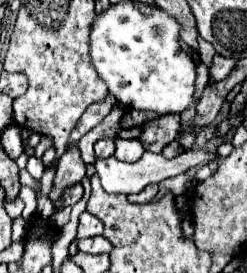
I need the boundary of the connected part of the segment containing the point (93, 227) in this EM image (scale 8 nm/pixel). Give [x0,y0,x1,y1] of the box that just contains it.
[78,211,102,239]

